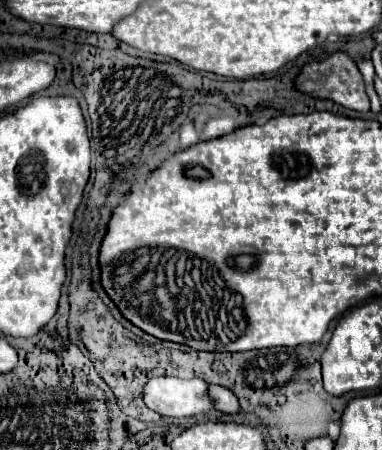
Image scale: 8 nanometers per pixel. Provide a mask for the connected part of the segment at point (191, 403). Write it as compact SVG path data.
M154 377L144 387L144 401L152 411L166 417L194 417L194 415L202 415L214 409L212 397L208 393L208 383L198 377L188 379L188 381L176 379L176 377Z

